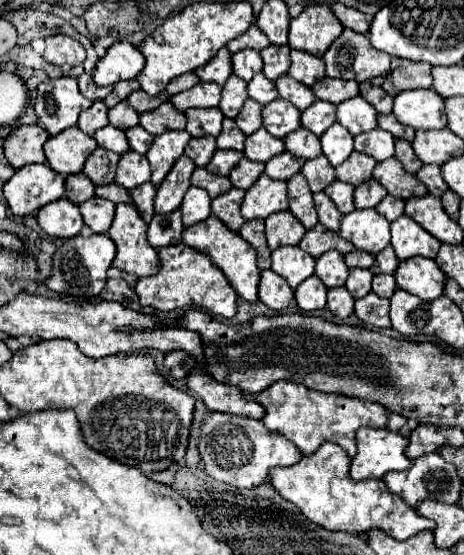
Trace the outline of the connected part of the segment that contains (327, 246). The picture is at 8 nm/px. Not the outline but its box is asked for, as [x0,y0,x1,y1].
[299,224,355,258]

